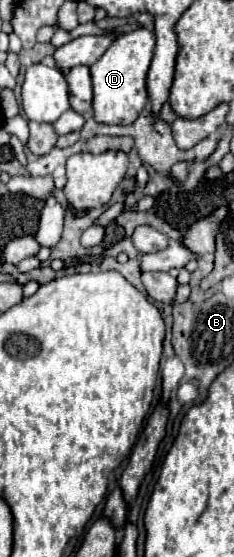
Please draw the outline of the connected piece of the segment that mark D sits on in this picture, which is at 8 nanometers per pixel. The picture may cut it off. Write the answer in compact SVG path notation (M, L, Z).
M138 28L130 34L118 36L110 48L90 66L94 86L94 120L102 124L132 124L140 110L148 104L146 76L154 54L154 34L146 28Z

